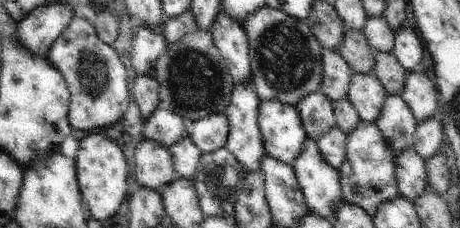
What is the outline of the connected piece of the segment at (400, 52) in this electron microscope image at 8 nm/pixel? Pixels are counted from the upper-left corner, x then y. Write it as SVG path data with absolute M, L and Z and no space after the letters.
M399 27L394 32L393 55L397 57L401 67L408 72L420 69L421 57L423 57L424 43L412 28Z

